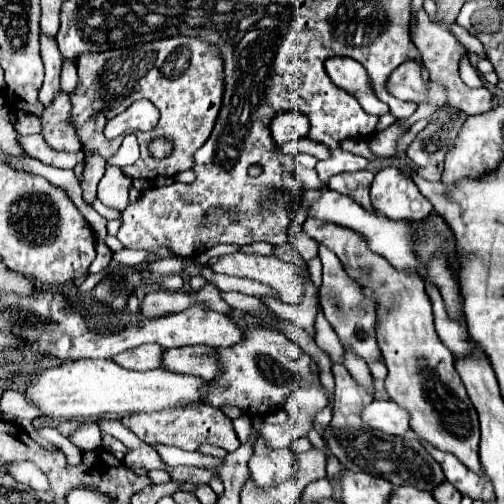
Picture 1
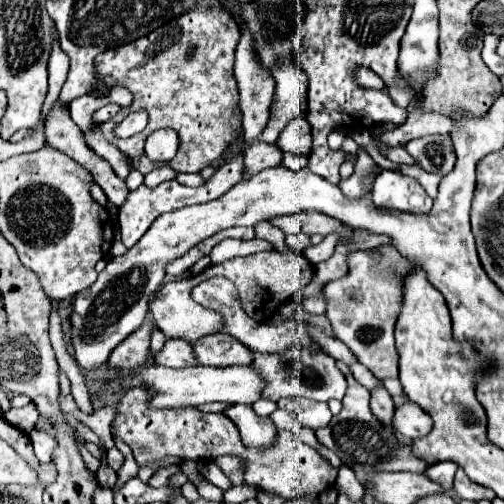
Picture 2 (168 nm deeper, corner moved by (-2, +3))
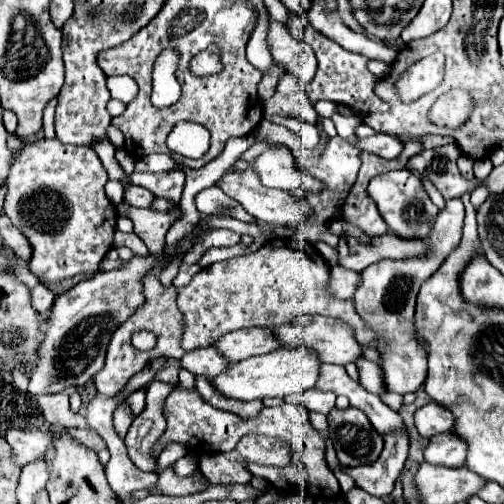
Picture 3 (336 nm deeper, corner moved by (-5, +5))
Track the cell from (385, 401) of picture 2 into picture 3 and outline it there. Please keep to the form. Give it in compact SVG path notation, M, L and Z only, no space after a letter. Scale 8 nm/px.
M396 429L392 433L384 435L384 451L374 461L374 465L360 465L354 469L346 469L346 473L356 481L360 489L366 493L384 499L392 493L394 481L400 475L404 461L408 457L410 437L406 429Z

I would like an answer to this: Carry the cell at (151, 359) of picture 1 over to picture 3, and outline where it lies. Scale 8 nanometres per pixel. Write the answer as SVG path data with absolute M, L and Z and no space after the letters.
M200 347L186 351L180 359L182 367L188 369L194 375L204 375L204 377L214 377L214 373L222 373L226 369L226 361L222 361L222 355L214 347Z

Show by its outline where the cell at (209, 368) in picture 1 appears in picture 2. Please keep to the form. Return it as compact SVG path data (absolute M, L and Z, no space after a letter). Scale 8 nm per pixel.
M227 333L207 335L193 343L197 361L211 367L231 367L231 365L251 365L253 351L243 347L235 337Z

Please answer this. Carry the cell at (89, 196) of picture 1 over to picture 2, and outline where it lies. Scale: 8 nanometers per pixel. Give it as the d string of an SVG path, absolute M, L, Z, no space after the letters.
M77 97L71 105L69 105L69 113L71 113L71 119L79 125L79 129L81 131L87 131L89 127L91 127L91 123L93 123L93 119L91 119L91 115L99 109L99 107L103 107L107 101L101 101L99 97L95 99L95 97Z

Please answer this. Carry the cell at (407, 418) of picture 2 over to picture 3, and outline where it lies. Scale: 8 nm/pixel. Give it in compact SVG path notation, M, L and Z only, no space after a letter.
M432 401L432 403L420 407L414 413L414 423L416 423L418 433L422 437L430 439L434 435L440 435L440 433L450 431L450 425L454 421L452 421L450 413L446 413L446 409L442 409L442 405L434 405L434 401Z

